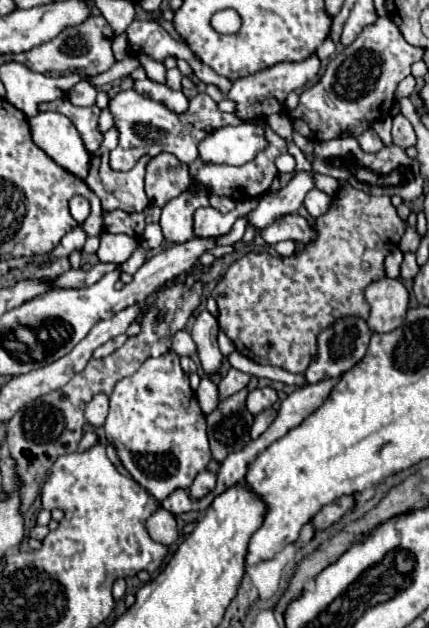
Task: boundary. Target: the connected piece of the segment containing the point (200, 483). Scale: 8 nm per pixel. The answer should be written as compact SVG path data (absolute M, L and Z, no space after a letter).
M204 470L204 472L200 472L200 474L196 476L194 484L190 486L190 496L196 498L196 500L200 500L200 498L204 498L208 492L212 492L214 486L216 486L216 476L214 476L212 472Z

